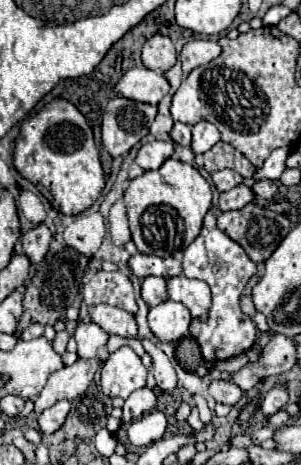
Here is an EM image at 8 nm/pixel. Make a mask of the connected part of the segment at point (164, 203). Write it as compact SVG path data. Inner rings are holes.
M168 158L158 170L144 172L142 176L130 180L122 200L138 252L168 258L188 248L188 244L192 244L192 240L200 234L202 220L212 208L212 190L194 166Z

